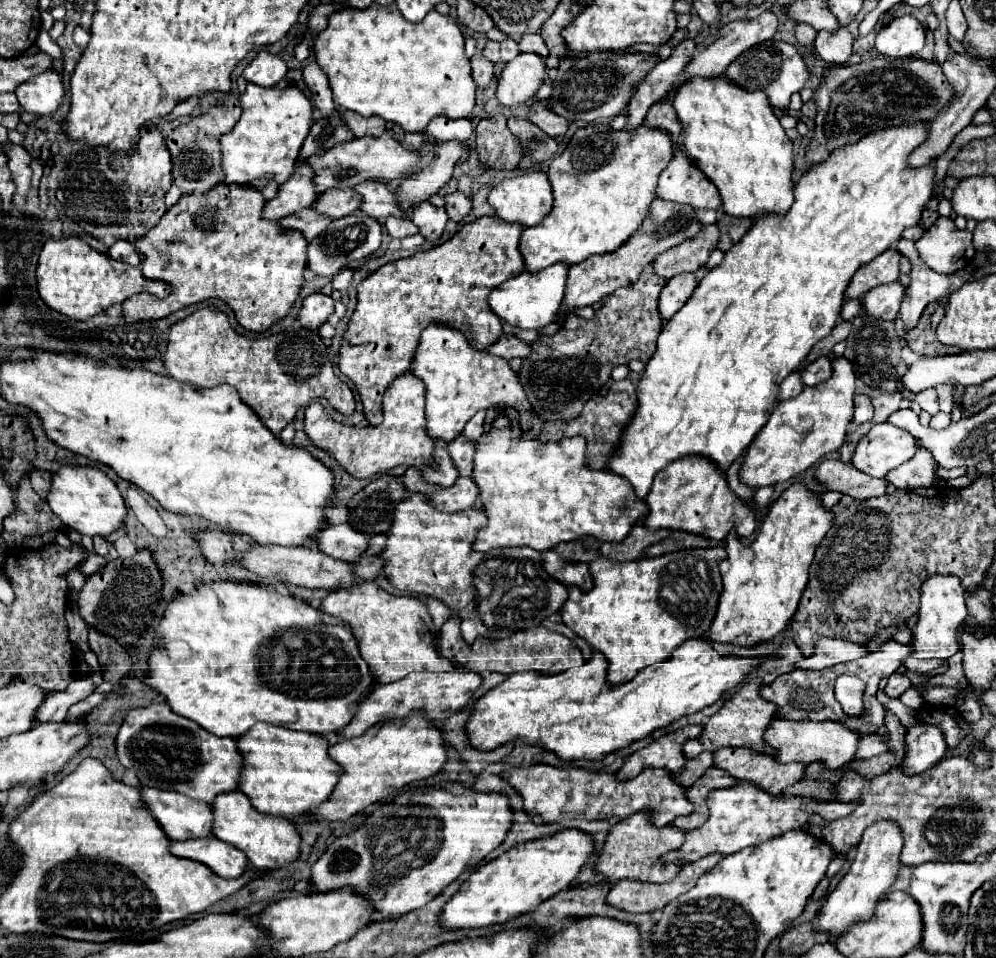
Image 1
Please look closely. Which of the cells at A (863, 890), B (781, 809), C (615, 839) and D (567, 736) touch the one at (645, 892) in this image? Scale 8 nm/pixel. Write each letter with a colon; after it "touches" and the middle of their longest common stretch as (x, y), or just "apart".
A: apart
B: touches (705, 856)
C: touches (650, 881)
D: apart

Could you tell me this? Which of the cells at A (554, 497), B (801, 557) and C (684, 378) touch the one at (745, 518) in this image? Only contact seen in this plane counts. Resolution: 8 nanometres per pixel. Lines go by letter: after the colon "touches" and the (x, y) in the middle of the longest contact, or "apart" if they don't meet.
A: touches (648, 508)
B: touches (762, 515)
C: touches (677, 460)

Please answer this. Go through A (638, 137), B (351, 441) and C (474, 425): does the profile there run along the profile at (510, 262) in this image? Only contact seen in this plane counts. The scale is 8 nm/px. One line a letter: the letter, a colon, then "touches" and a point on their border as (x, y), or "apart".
A: touches (520, 249)
B: touches (383, 399)
C: apart

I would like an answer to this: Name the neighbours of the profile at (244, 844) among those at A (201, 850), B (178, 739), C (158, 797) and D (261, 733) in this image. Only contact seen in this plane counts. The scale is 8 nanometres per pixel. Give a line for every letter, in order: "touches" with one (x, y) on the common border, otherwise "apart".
A: touches (235, 847)
B: touches (222, 793)
C: touches (213, 819)
D: touches (262, 811)

